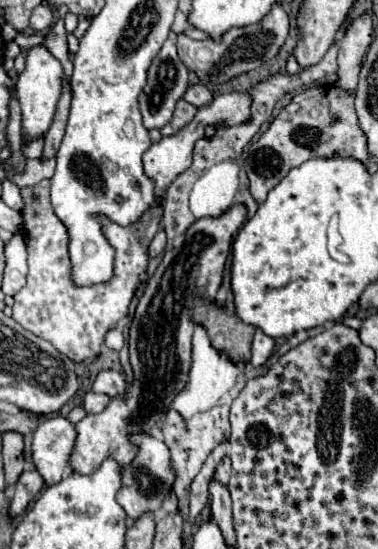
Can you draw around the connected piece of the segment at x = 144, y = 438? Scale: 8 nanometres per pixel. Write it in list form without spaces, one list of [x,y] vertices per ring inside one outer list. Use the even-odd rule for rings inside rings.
[[[132,435],[132,443],[136,443],[140,447],[140,451],[138,451],[136,459],[128,467],[124,467],[122,491],[116,495],[116,499],[124,507],[128,517],[138,519],[144,513],[154,513],[162,507],[162,503],[170,497],[176,473],[170,463],[170,451],[162,441],[158,441],[150,435]]]

